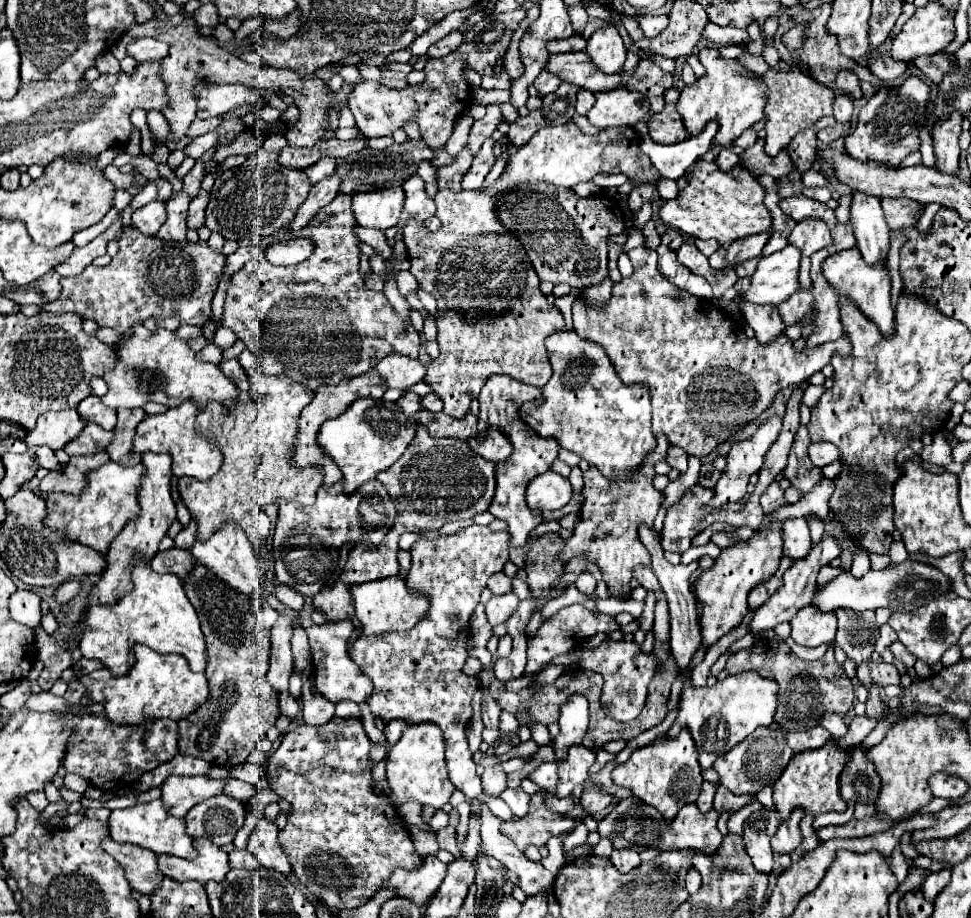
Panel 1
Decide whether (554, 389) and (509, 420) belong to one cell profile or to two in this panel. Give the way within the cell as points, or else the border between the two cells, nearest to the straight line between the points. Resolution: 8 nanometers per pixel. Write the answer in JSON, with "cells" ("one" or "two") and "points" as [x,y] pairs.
{"cells":"two","points":[[542,389],[544,401],[523,404],[519,410],[520,417],[539,436],[543,438],[553,437],[559,442],[560,447]]}

